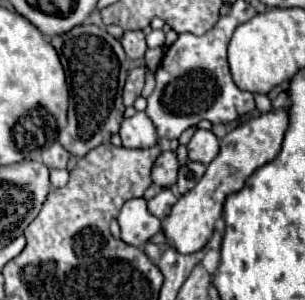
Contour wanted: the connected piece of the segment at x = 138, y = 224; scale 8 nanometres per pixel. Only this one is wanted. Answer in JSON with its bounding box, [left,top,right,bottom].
[119,199,161,247]

